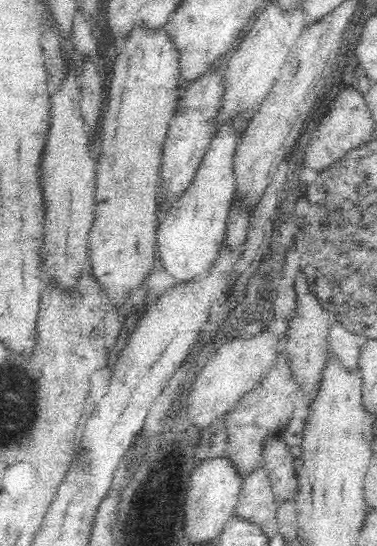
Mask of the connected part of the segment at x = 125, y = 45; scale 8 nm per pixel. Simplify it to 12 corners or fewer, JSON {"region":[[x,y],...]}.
{"region":[[166,24],[112,55],[91,266],[121,304],[153,264],[179,98]]}

